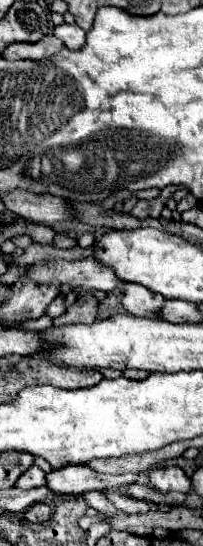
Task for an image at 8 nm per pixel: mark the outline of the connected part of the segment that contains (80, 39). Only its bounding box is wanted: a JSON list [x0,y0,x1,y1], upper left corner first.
[54,24,86,50]

